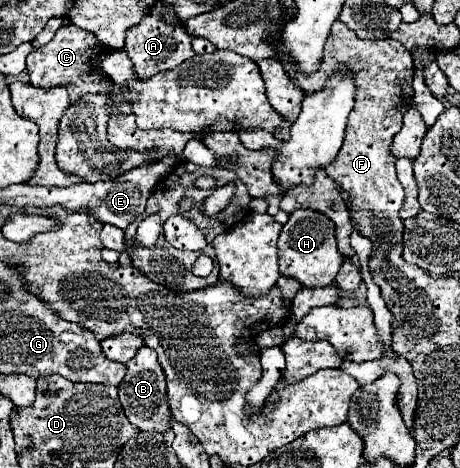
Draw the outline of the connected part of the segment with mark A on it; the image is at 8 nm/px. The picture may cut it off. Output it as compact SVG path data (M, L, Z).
M145 16L145 20L137 28L131 28L127 32L123 50L133 60L135 72L141 80L155 76L157 72L171 70L195 54L191 48L191 36L185 32L185 26L183 24L169 24L157 16Z

